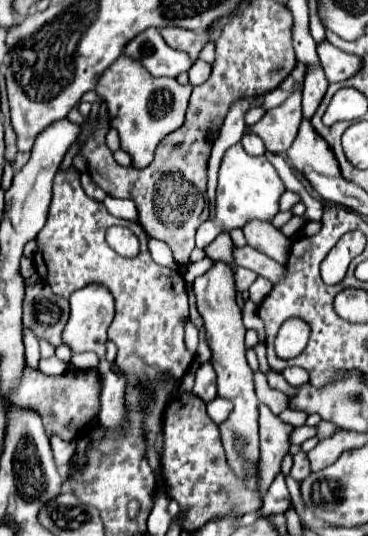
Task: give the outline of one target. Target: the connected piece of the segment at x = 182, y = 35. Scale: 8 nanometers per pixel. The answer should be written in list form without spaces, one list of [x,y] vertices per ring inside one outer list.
[[[162,28],[160,34],[162,34],[162,38],[166,40],[168,46],[188,52],[194,60],[198,58],[200,50],[210,40],[210,36],[206,32],[192,32],[192,30],[186,30],[186,28]]]

